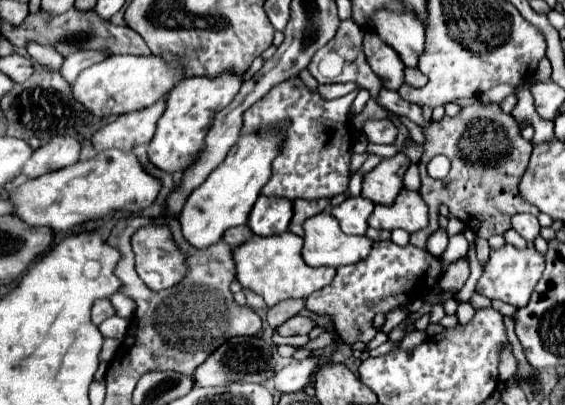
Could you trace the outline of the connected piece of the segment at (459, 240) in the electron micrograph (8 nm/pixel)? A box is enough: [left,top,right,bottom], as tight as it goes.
[444,233,468,263]

